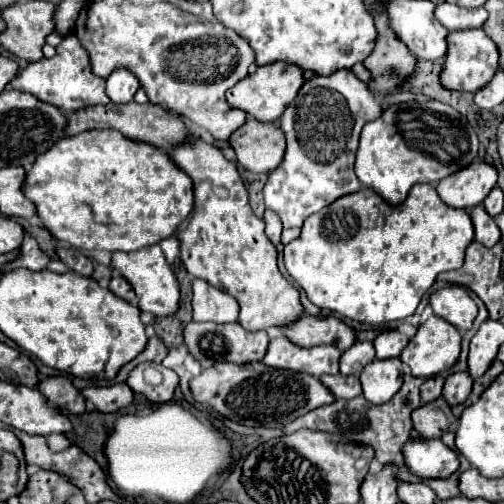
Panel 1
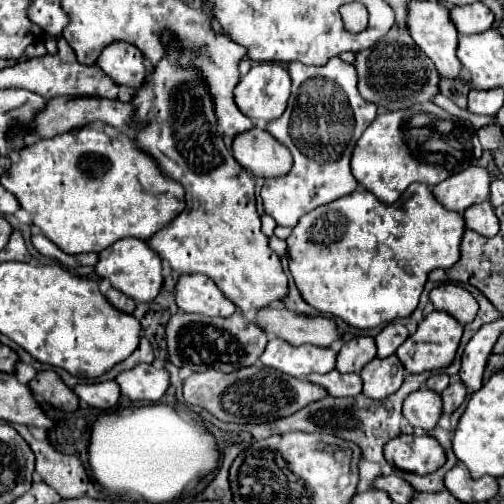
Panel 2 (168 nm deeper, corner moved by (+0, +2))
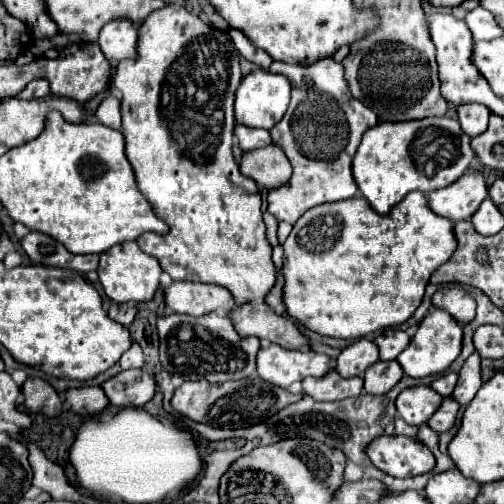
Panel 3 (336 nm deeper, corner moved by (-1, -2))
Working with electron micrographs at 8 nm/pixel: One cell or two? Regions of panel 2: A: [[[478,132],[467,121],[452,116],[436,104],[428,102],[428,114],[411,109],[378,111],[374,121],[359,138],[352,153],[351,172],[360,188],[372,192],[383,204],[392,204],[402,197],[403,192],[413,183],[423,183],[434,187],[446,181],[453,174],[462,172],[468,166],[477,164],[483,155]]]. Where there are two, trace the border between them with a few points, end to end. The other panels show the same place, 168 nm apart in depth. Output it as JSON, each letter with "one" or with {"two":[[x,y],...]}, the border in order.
{"A":"one"}

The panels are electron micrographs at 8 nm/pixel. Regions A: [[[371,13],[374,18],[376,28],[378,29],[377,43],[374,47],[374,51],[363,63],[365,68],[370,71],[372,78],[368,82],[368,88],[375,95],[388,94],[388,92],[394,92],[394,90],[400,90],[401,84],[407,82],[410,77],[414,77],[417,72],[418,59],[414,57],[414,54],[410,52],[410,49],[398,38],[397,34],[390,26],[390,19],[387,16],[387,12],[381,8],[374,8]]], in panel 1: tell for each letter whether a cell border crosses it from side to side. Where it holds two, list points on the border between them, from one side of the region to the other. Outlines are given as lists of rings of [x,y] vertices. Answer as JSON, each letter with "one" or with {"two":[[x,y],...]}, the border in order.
{"A":"one"}

